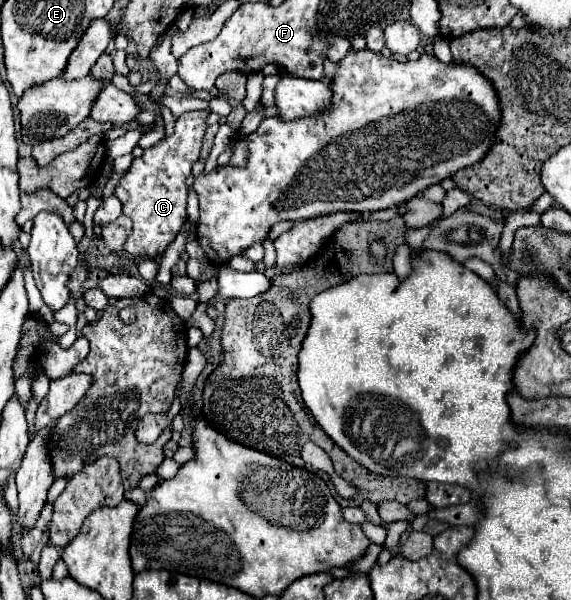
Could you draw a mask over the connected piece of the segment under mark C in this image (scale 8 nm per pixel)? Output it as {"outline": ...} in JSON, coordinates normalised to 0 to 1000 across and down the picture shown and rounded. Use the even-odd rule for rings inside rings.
{"outline":[[[366,182],[356,185],[327,185],[310,195],[303,222],[285,228],[268,245],[254,248],[243,265],[233,265],[222,292],[201,315],[201,325],[215,338],[215,355],[233,368],[233,392],[219,402],[215,415],[233,428],[285,428],[289,415],[306,402],[317,388],[320,372],[327,368],[327,308],[324,298],[335,288],[338,272],[349,265],[352,235],[363,218],[359,198],[366,195]]]}

